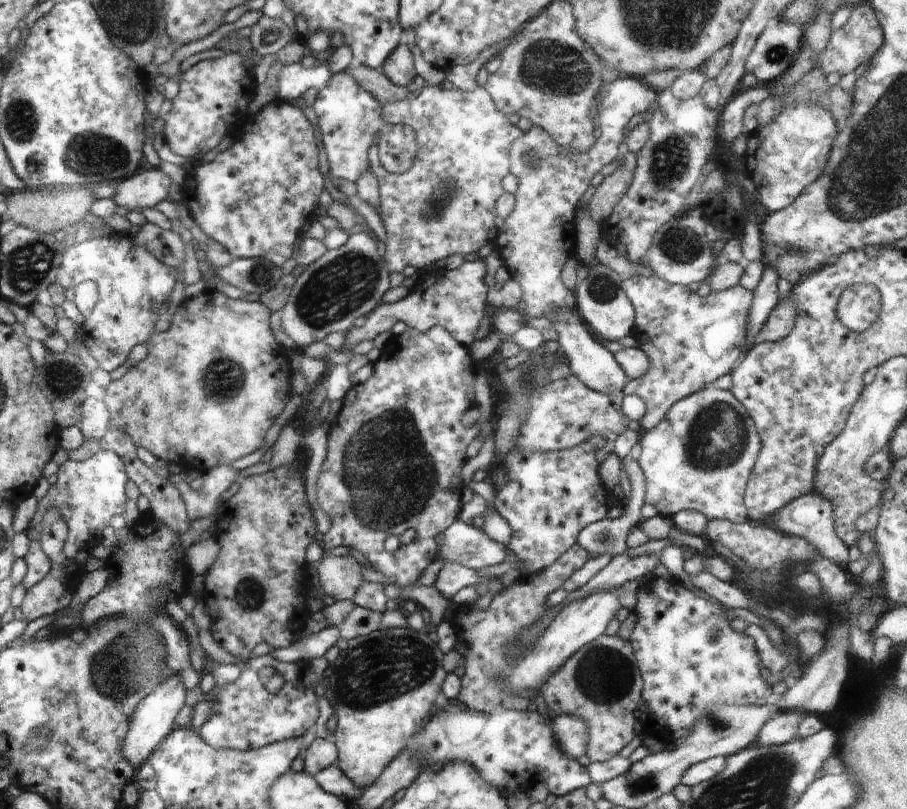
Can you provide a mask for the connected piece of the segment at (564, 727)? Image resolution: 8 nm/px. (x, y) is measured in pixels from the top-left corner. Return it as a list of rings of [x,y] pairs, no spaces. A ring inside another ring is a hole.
[[[556,715],[552,718],[552,732],[558,742],[558,748],[568,758],[586,756],[588,744],[588,726],[582,718],[570,715]]]

